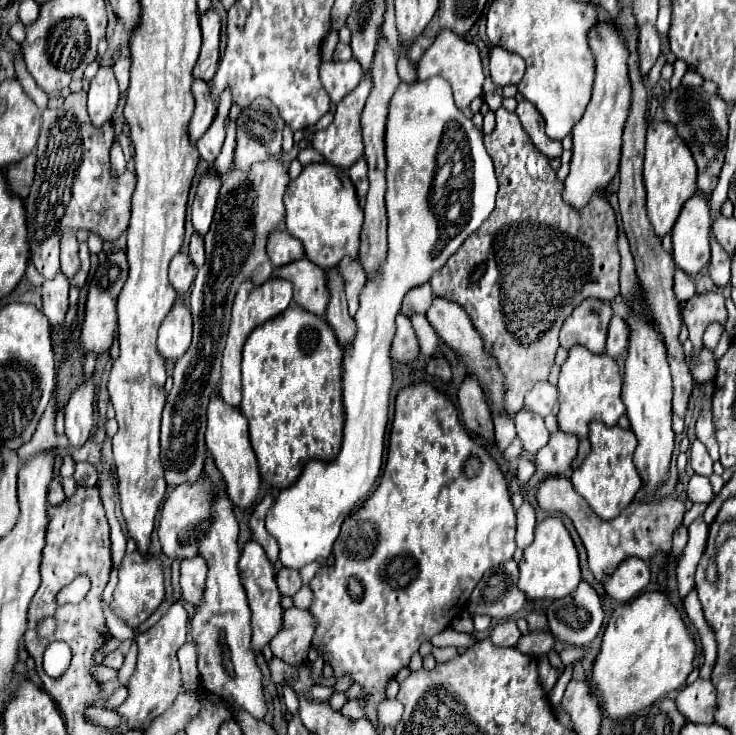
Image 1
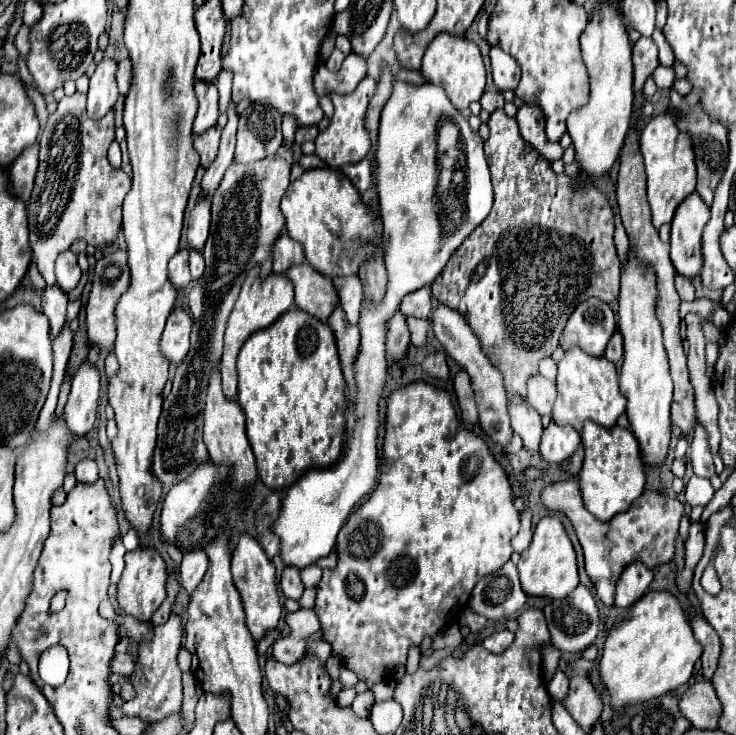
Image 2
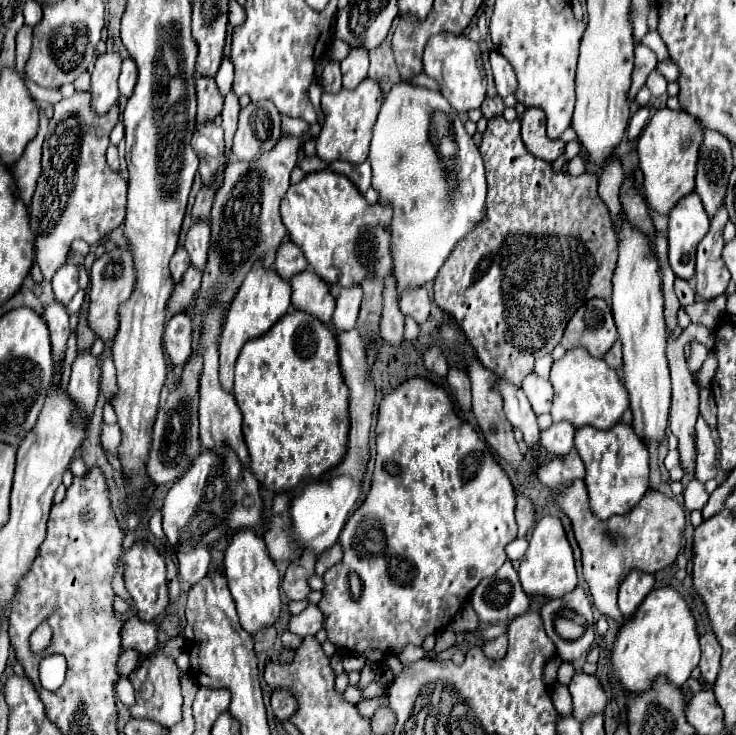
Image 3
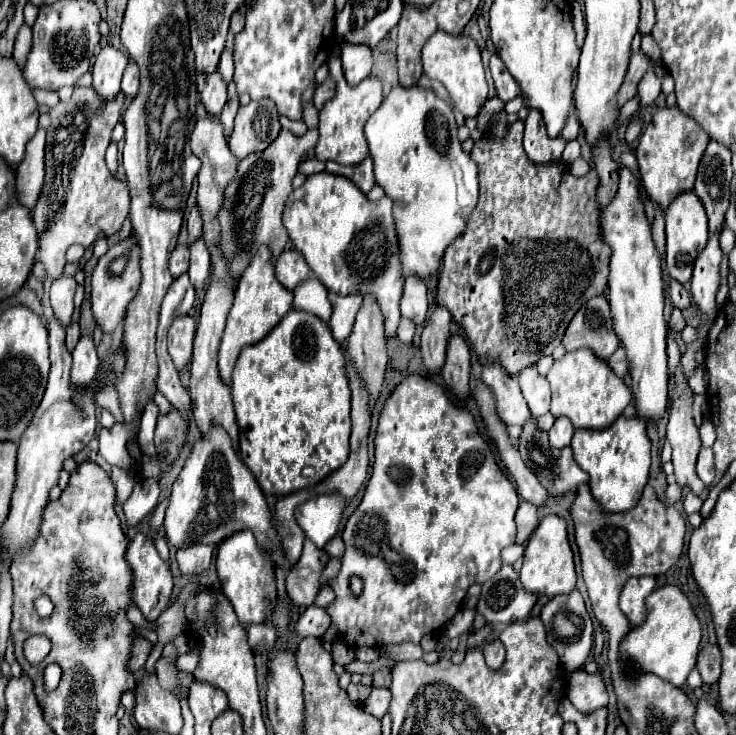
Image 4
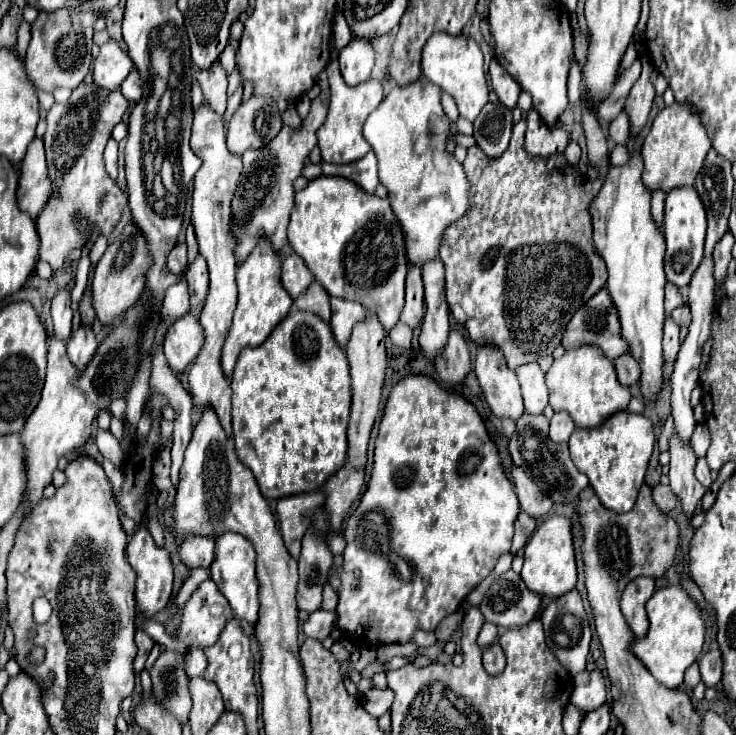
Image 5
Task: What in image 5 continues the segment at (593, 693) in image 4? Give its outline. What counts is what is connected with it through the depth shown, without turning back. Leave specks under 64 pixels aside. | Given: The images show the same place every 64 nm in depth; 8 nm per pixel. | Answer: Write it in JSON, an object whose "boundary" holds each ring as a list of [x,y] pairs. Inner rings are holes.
{"boundary":[[[598,668],[592,672],[576,674],[572,678],[572,684],[574,684],[574,692],[570,702],[582,712],[596,710],[606,702],[606,682]]]}

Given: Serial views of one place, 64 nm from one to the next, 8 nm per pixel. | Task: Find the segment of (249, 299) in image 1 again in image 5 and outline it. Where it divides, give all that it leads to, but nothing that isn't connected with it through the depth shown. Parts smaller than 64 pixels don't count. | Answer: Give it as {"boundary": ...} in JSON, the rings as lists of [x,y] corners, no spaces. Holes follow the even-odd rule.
{"boundary":[[[262,234],[260,242],[252,250],[252,254],[236,270],[238,306],[234,312],[234,322],[232,322],[228,340],[222,350],[222,368],[228,378],[232,376],[232,370],[238,360],[240,350],[246,346],[260,346],[268,338],[268,334],[276,328],[276,324],[288,314],[288,310],[294,302],[288,296],[288,292],[284,292],[284,286],[280,284],[280,270],[282,270],[280,266],[282,266],[280,254],[272,248],[270,240],[266,240]]]}

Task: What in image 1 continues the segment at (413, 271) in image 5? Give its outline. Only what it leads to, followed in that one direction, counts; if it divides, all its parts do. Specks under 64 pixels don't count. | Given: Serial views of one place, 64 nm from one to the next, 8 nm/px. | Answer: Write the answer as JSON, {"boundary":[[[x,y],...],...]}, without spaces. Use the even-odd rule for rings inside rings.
{"boundary":[[[422,284],[420,288],[412,288],[412,292],[408,292],[404,296],[402,314],[408,316],[408,318],[414,316],[414,314],[426,314],[432,300],[434,300],[434,296],[432,296],[432,290],[430,290],[430,284]]]}

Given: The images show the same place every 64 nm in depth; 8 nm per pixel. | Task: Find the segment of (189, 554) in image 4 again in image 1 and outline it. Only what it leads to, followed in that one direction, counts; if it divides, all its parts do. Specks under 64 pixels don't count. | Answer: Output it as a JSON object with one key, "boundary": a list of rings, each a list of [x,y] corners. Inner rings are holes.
{"boundary":[[[198,554],[194,558],[184,558],[180,564],[180,588],[188,604],[198,604],[206,580],[206,560]]]}

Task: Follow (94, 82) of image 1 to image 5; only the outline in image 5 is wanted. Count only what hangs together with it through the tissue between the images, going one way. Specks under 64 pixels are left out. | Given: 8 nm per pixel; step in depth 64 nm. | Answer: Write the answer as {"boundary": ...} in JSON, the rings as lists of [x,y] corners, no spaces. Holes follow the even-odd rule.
{"boundary":[[[108,40],[104,46],[100,46],[100,52],[94,60],[94,82],[100,88],[120,88],[124,76],[128,76],[132,68],[130,56],[118,46],[116,40]]]}

